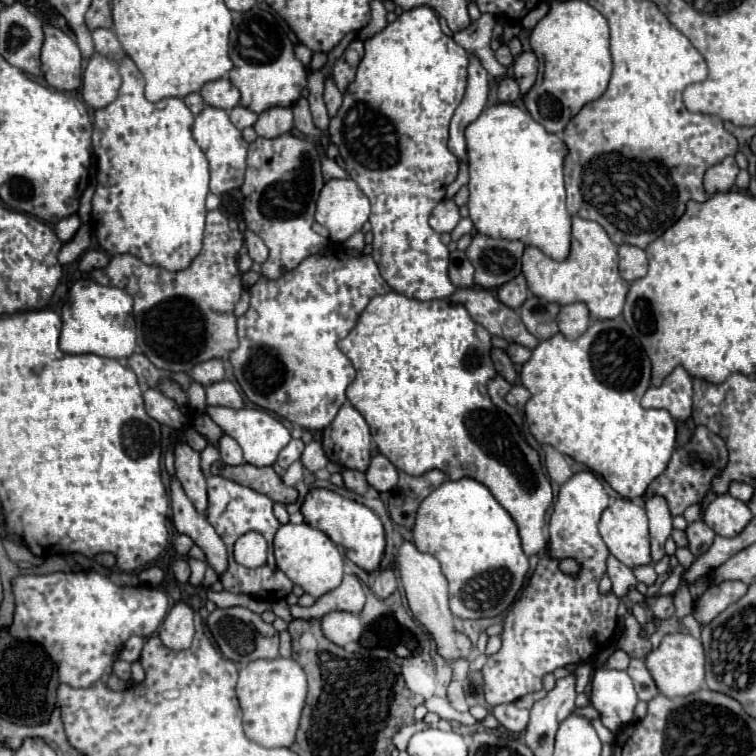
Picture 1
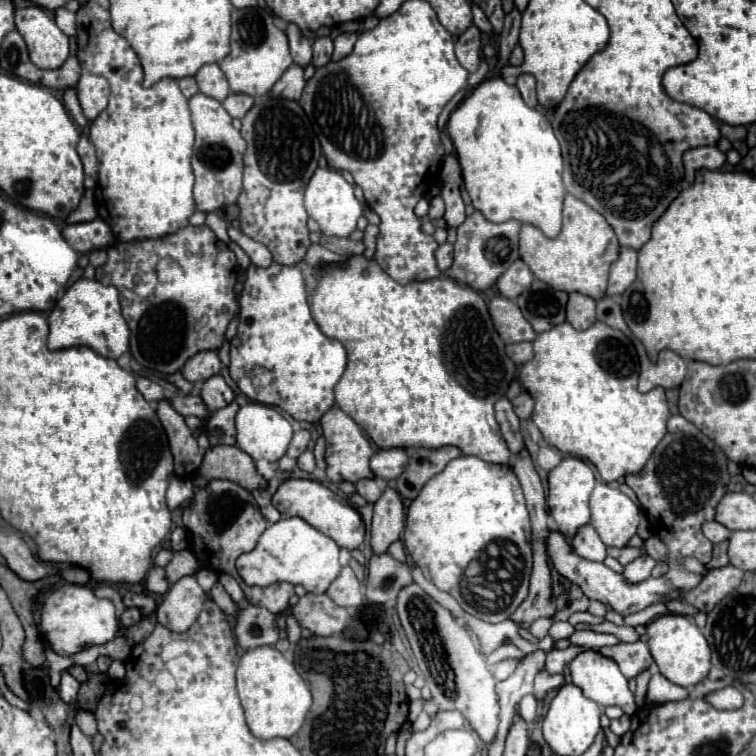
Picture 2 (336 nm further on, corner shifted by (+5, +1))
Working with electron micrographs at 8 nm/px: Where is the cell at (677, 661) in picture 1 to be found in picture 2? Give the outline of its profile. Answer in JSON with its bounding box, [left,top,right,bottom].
[646,614,712,688]

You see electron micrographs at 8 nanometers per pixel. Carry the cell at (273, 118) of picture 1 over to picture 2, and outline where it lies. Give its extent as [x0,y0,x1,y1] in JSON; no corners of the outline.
[270,64,304,100]

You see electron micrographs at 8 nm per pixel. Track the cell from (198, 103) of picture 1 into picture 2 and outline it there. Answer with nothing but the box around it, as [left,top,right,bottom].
[178,78,198,98]

